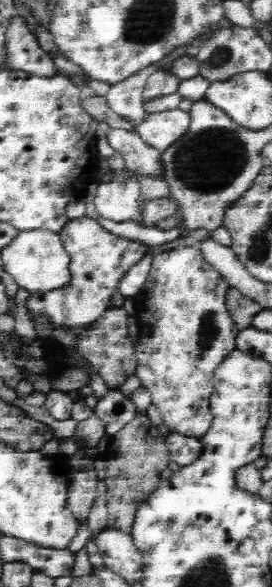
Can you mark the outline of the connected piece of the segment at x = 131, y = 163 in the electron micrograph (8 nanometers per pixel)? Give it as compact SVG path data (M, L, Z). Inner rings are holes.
M109 127L107 139L114 151L121 153L126 169L139 175L156 175L161 177L161 152L143 142L137 131L127 131L120 127Z

